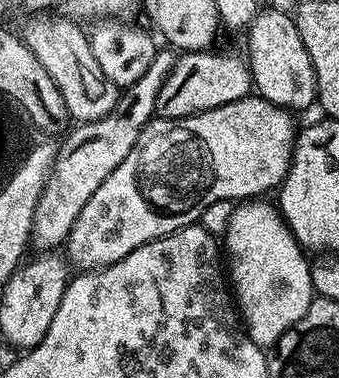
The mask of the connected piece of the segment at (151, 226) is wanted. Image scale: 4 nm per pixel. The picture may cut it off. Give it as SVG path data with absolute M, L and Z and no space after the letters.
M259 96L239 98L189 118L153 117L138 136L130 156L102 180L98 192L86 200L86 208L82 208L78 220L74 220L67 241L72 246L73 258L85 271L99 270L122 260L122 256L134 252L134 248L142 248L142 244L150 240L197 225L210 204L252 200L267 195L264 194L267 190L275 191L292 162L292 148L298 133L297 127L292 127L292 118L289 111Z

